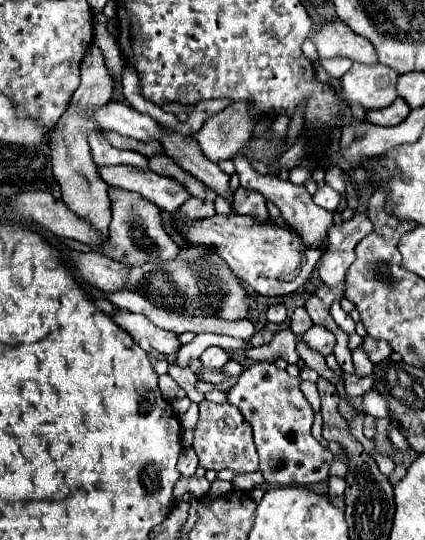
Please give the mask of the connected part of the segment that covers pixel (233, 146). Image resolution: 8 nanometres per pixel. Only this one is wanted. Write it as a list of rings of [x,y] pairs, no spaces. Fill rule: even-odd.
[[[235,102],[219,114],[207,118],[203,128],[191,138],[199,144],[211,162],[231,160],[251,138],[257,118],[251,114],[247,102]]]

